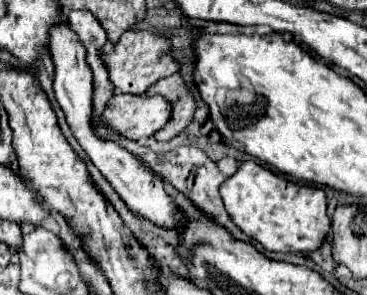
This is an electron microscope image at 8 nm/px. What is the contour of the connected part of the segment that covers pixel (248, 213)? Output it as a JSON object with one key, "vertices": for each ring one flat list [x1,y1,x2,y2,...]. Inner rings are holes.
{"vertices":[[251,160,221,184,221,196,231,220,269,252,313,252,331,232,323,188,291,182]]}

